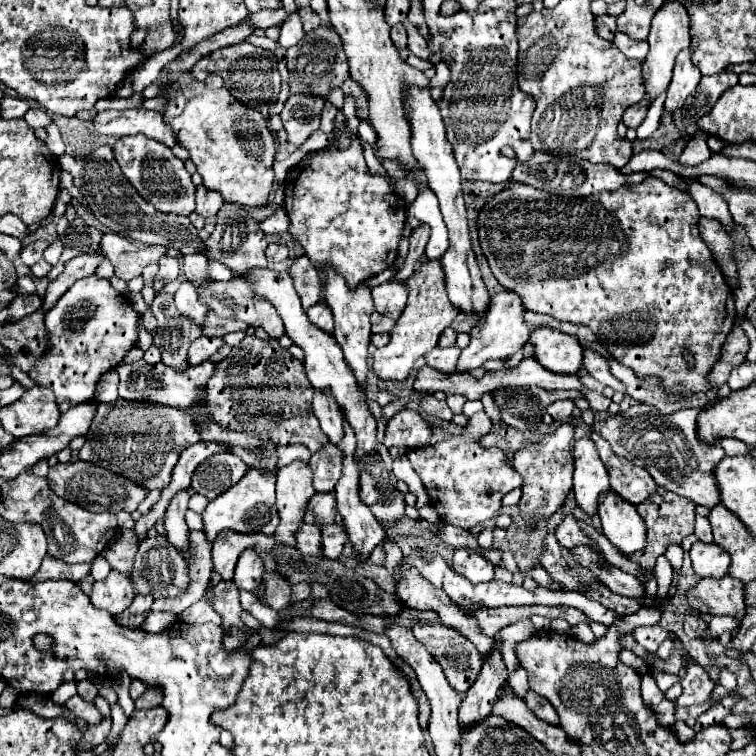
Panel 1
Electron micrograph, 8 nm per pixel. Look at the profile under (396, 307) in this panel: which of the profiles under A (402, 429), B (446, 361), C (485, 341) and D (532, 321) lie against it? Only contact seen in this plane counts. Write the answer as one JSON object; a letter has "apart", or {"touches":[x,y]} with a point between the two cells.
{"A":"apart","B":"apart","C":"apart","D":"apart"}

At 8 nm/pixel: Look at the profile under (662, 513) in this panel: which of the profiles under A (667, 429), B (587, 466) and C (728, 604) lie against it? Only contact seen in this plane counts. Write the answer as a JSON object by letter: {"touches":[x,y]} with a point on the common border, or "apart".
{"A":{"touches":[689,499]},"B":"apart","C":"apart"}

